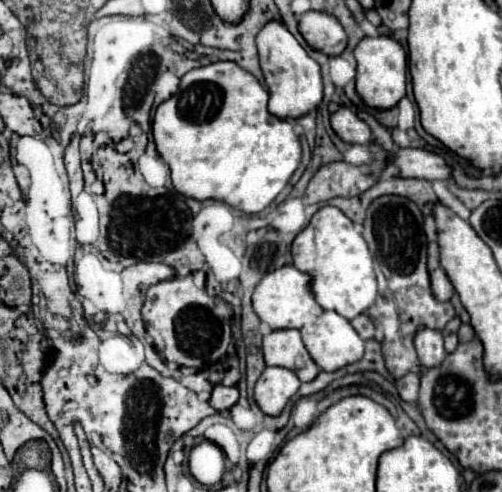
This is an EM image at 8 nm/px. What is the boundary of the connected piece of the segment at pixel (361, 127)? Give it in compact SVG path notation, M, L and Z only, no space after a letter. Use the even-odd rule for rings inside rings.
M340 106L334 114L330 114L330 126L346 144L368 144L372 140L368 124L348 106Z

